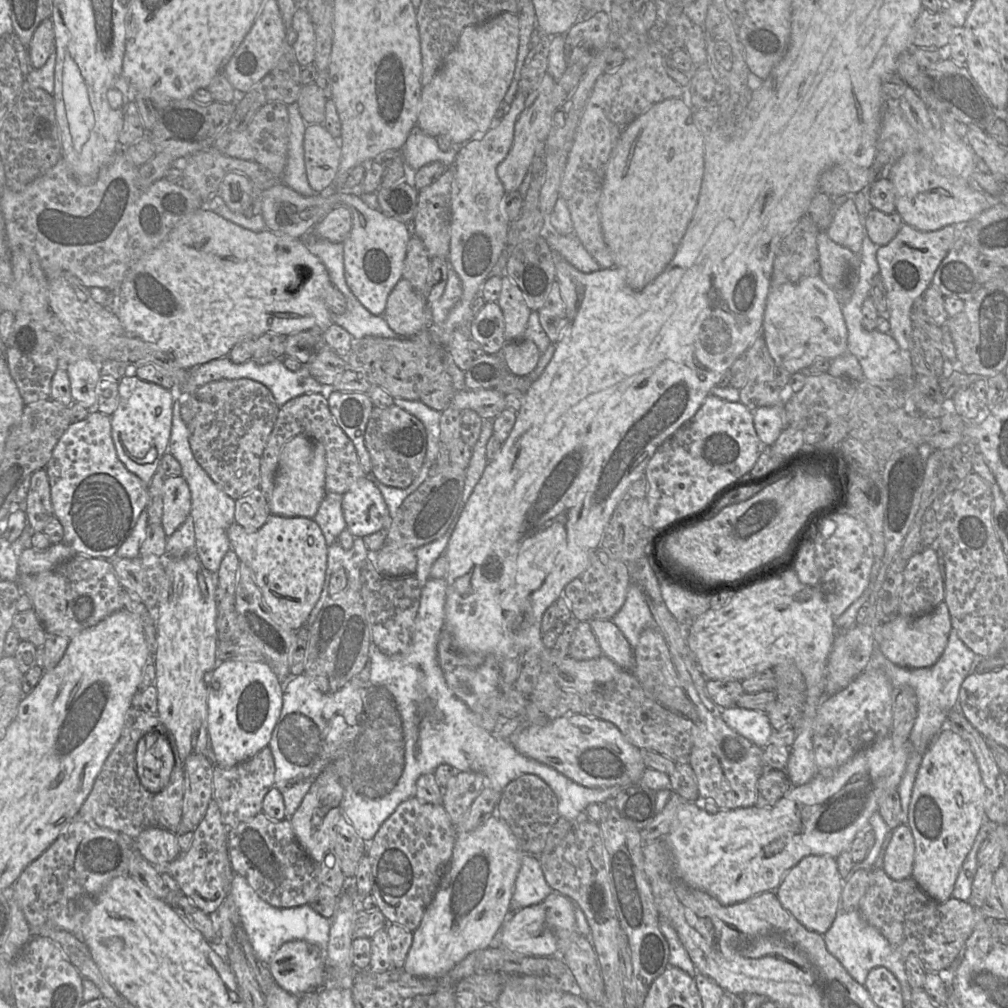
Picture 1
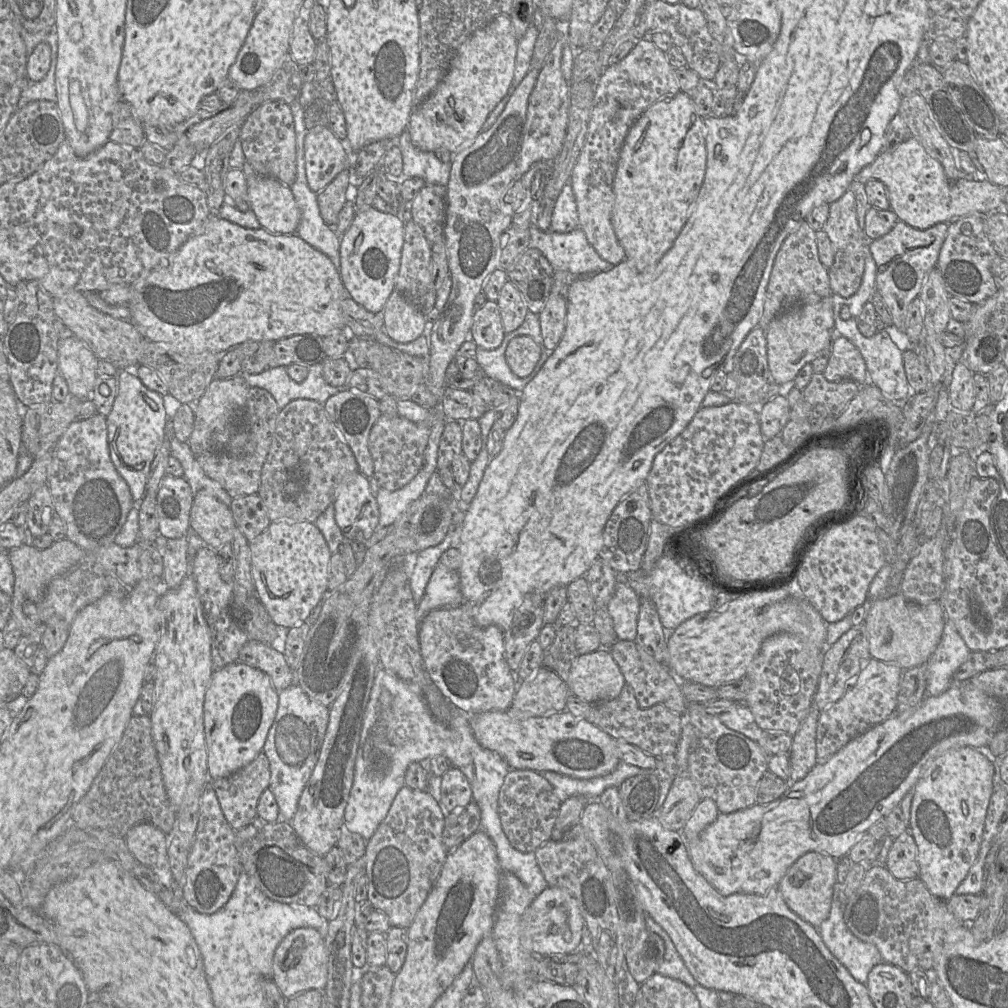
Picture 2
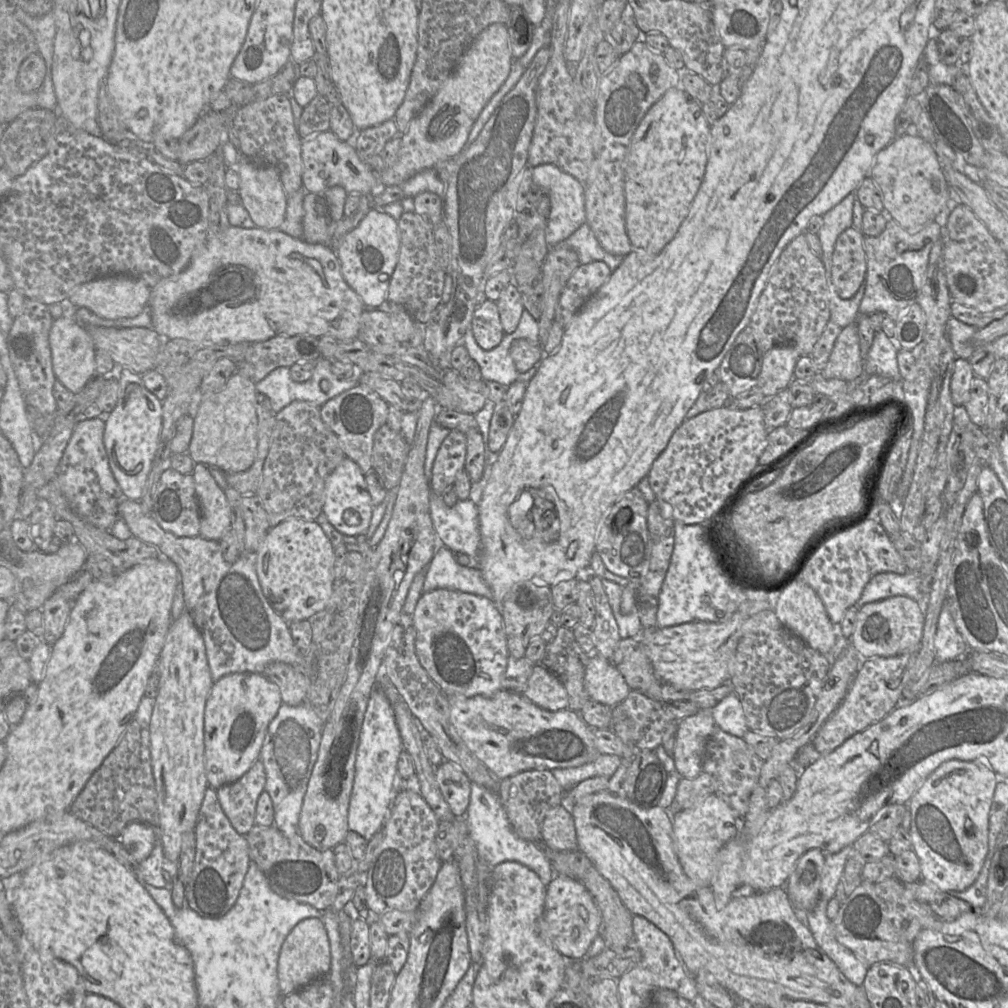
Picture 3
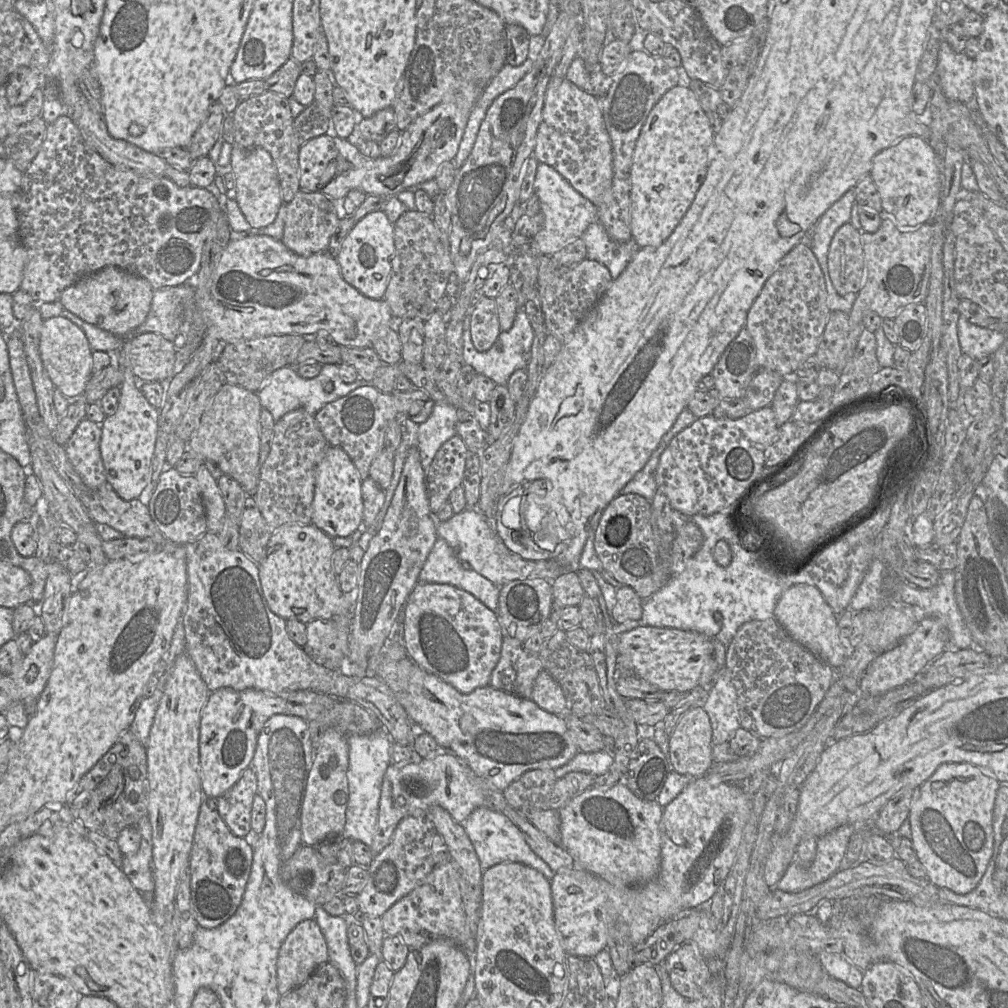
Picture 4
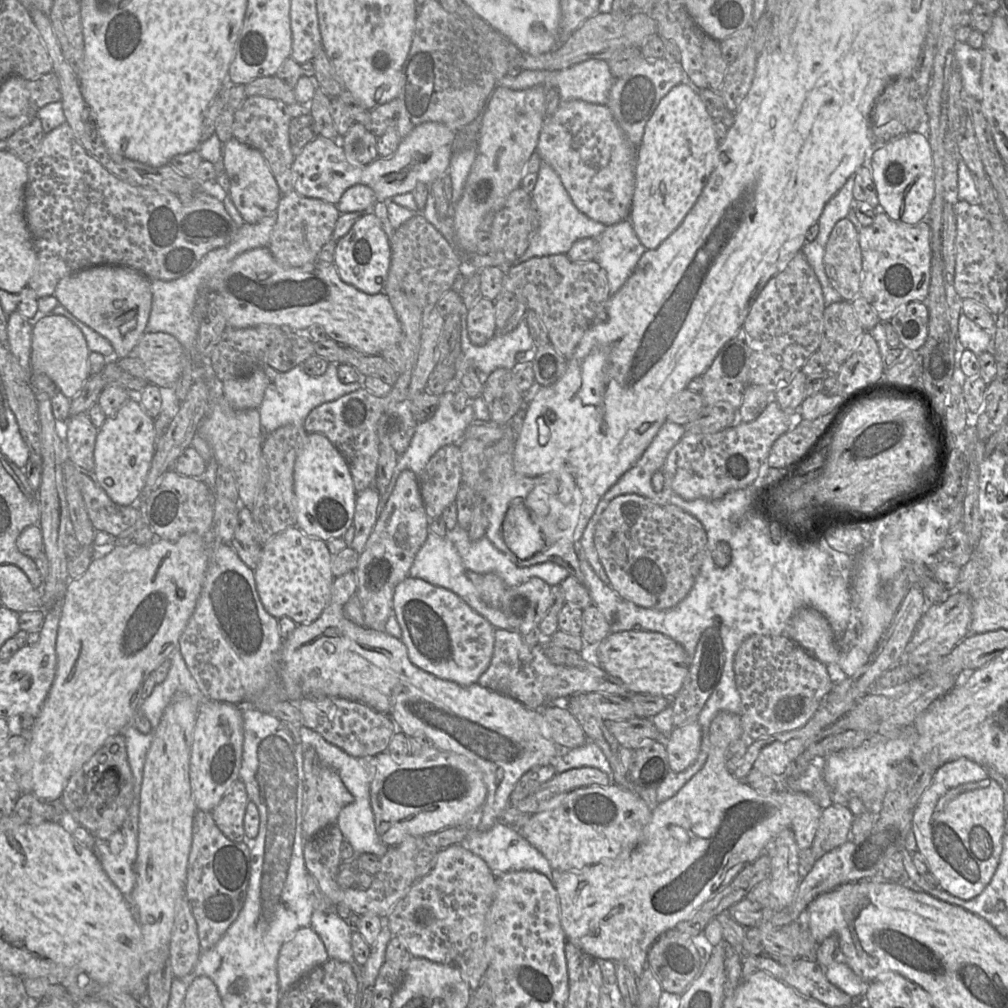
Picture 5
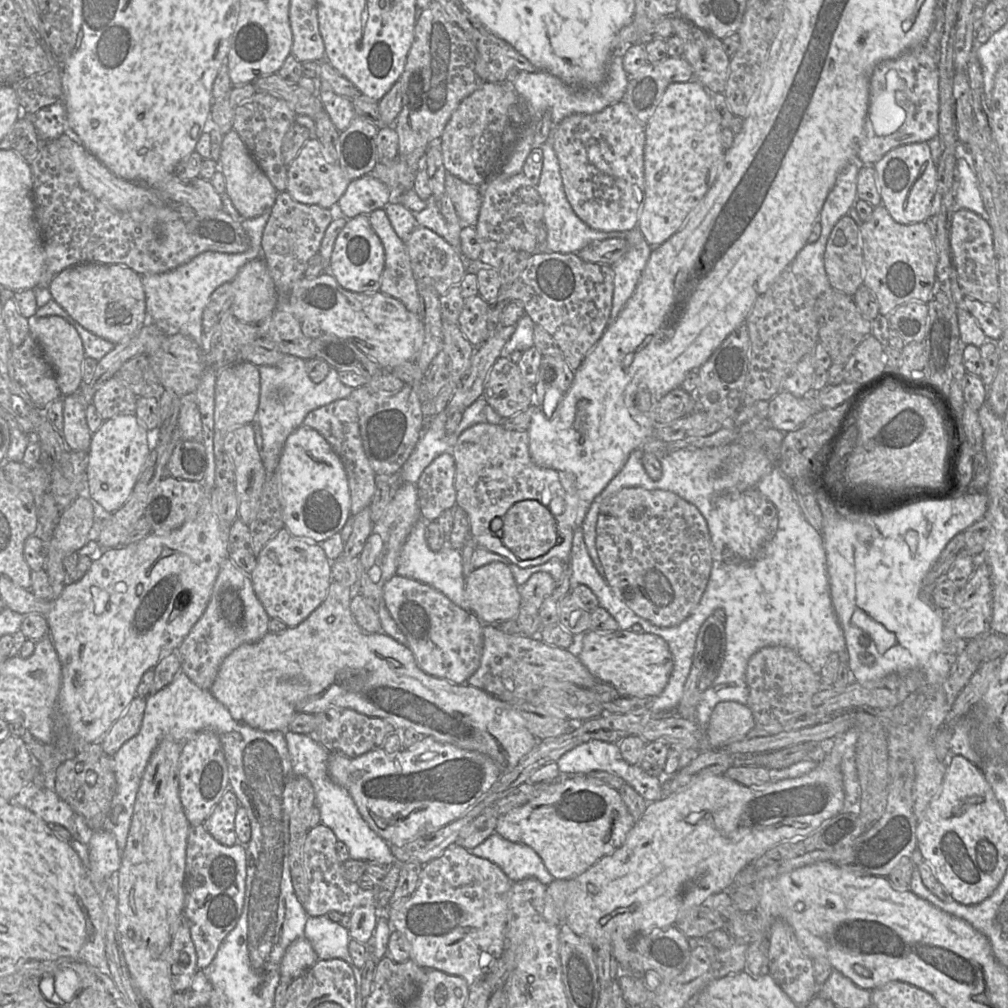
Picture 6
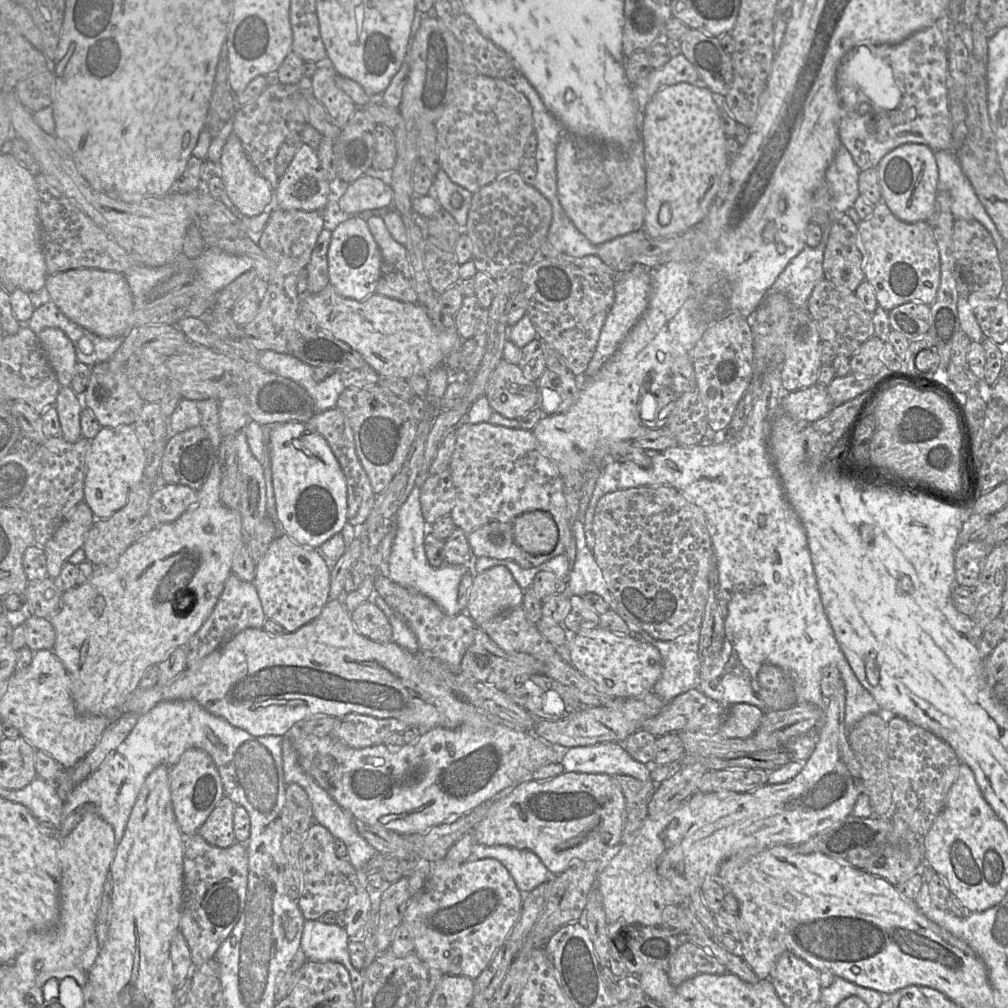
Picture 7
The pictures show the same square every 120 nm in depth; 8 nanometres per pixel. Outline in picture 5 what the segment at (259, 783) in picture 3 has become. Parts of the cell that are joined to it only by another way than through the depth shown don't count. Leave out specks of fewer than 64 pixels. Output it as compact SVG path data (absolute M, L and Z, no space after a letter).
M238 779L211 811L216 826L231 841L244 841L244 815L248 802L245 784Z

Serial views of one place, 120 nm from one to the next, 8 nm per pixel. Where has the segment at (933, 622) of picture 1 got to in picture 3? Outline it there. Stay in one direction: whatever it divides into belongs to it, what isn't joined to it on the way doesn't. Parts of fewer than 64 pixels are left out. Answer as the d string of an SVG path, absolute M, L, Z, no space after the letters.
M894 596L863 605L857 612L850 644L863 659L916 653L920 647L925 614L907 596Z

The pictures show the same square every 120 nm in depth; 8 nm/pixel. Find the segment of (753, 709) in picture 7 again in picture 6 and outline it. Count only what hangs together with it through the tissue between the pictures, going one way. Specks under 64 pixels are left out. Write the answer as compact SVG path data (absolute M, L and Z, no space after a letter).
M720 702L713 709L706 727L706 747L724 749L755 727L751 710L737 702Z

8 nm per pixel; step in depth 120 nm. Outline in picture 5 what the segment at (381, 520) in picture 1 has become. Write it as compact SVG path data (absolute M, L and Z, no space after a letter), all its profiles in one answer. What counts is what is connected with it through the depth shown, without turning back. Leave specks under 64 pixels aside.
M309 433L294 466L296 527L307 536L328 541L342 538L353 524L357 493L349 466L340 451L327 437Z

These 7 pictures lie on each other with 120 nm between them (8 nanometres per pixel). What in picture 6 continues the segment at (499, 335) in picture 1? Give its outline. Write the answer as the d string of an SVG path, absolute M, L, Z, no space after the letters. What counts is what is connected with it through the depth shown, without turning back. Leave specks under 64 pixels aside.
M479 294L465 300L457 325L474 347L489 336L487 313L488 303Z

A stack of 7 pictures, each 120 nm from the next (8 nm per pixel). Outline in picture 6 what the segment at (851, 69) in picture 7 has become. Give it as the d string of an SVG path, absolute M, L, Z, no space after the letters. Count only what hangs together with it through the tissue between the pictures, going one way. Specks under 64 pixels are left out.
M897 73L887 74L886 87L870 102L868 116L875 133L879 136L892 134L904 123L906 112L895 102L895 82Z

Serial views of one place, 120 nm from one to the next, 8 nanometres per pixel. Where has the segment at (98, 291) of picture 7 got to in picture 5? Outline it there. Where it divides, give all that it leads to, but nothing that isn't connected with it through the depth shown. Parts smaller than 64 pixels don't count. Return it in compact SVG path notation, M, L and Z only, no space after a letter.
M97 265L74 272L58 282L54 296L73 316L111 343L114 348L114 357L111 359L118 360L133 354L137 343L147 332L152 306L150 280L128 266Z

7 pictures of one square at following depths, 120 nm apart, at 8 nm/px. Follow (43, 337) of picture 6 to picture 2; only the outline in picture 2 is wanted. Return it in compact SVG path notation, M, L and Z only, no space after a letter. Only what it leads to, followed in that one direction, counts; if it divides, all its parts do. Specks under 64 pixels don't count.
M75 335L58 340L58 373L66 380L71 395L91 398L97 364L95 354Z

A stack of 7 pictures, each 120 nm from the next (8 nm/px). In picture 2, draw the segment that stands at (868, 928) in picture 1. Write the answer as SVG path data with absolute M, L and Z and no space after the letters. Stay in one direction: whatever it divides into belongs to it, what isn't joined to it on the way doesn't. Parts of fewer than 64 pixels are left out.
M835 883L829 916L817 930L832 955L856 981L866 984L871 969L884 961L873 944L860 940L848 929L839 897L842 885Z

